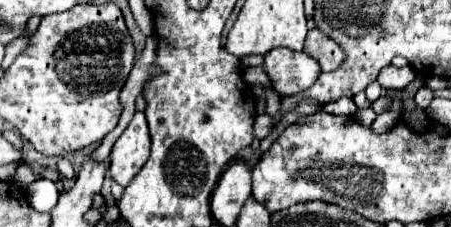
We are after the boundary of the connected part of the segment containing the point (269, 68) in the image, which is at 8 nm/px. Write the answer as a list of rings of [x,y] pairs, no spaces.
[[[276,47],[268,51],[264,55],[262,67],[280,97],[296,95],[308,89],[322,73],[318,61],[314,61],[304,51],[292,51],[288,47]]]

